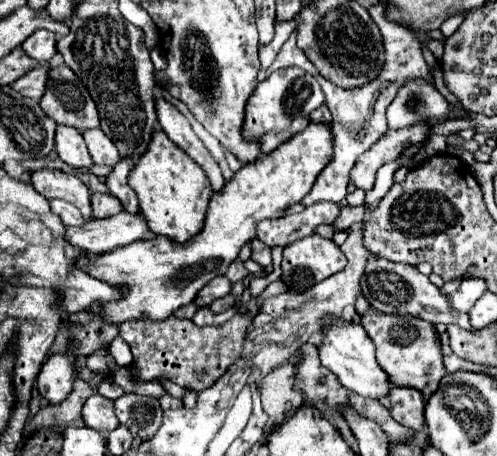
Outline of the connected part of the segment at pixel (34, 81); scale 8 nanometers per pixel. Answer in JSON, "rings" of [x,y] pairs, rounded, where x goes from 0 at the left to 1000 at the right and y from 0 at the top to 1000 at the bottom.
{"rings":[[[76,145],[64,158],[40,167],[32,180],[24,180],[24,197],[40,202],[44,211],[56,211],[64,219],[80,219],[89,211],[93,171],[97,171],[97,145]]]}

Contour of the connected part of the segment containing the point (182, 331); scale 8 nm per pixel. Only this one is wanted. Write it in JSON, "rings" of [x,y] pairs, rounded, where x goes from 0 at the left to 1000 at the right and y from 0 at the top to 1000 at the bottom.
{"rings":[[[471,689],[471,697],[447,715],[394,715],[386,702],[362,702],[354,693],[322,702],[322,711],[306,711],[306,702],[262,702],[258,711],[241,711],[241,741],[262,759],[270,776],[274,820],[286,833],[334,829],[362,842],[366,851],[402,860],[423,842],[431,842],[459,811],[459,798],[471,798],[483,785],[491,754],[491,724],[499,719],[499,706],[507,706],[507,697],[487,697],[483,689]]]}

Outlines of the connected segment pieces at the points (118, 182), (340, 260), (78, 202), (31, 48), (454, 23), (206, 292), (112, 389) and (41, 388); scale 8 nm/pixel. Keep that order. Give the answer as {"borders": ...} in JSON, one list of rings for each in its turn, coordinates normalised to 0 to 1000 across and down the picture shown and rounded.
{"borders":[[[[241,351],[237,364],[229,364],[225,382],[213,390],[213,408],[217,408],[221,425],[233,430],[245,443],[249,465],[278,469],[282,465],[278,461],[278,434],[266,421],[266,412],[258,408],[258,382],[262,382],[266,368],[270,368],[266,351]]],[[[636,513],[596,526],[571,544],[567,614],[592,640],[628,632],[632,623],[692,588],[696,561],[688,548],[668,526]]],[[[68,373],[60,377],[60,399],[68,417],[76,417],[97,439],[101,430],[117,430],[149,447],[165,465],[169,482],[185,482],[181,417],[157,386],[133,382],[125,373]]],[[[72,66],[48,88],[44,110],[80,140],[93,140],[113,118],[113,75],[97,66]]],[[[920,29],[918,33],[903,37],[885,61],[887,68],[893,70],[895,83],[905,81],[924,61],[934,42],[934,29]]],[[[435,605],[431,614],[423,614],[423,623],[414,623],[414,627],[398,640],[398,649],[390,654],[390,667],[394,667],[398,675],[419,675],[431,658],[439,658],[439,654],[447,654],[447,649],[455,649],[455,645],[463,645],[463,623],[459,623],[459,614],[451,614],[451,605]]],[[[209,833],[209,842],[201,842],[197,860],[217,877],[233,877],[233,873],[241,873],[249,864],[249,855],[241,846],[233,846],[225,833]]],[[[113,776],[85,798],[85,811],[72,829],[76,860],[93,873],[97,886],[121,886],[145,855],[153,816],[133,776]]]]}

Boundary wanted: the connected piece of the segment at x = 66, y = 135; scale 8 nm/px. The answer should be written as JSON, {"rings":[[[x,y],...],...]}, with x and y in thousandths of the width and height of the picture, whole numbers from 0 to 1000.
{"rings":[[[145,276],[113,281],[113,333],[145,368],[185,368],[189,364],[161,285]]]}

